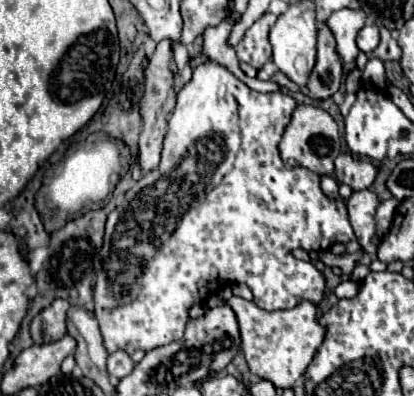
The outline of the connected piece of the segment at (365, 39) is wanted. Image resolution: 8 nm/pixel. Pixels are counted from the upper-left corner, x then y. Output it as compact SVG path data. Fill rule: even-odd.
M365 26L357 36L357 46L361 52L371 54L379 44L379 30L377 26Z

